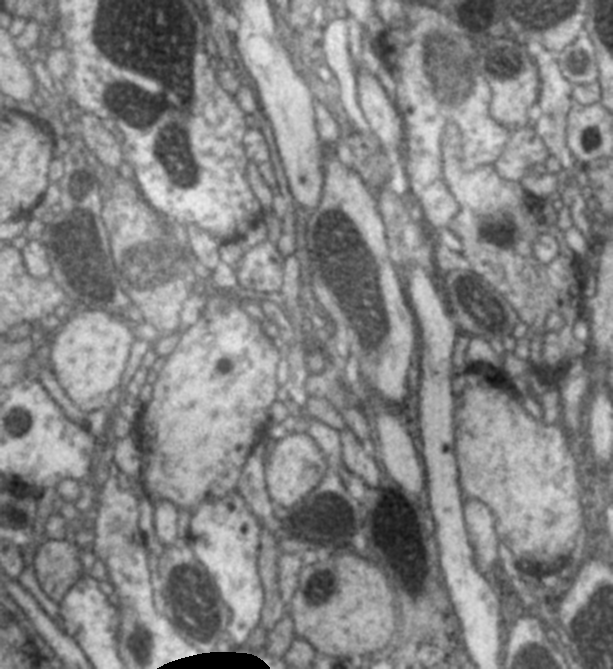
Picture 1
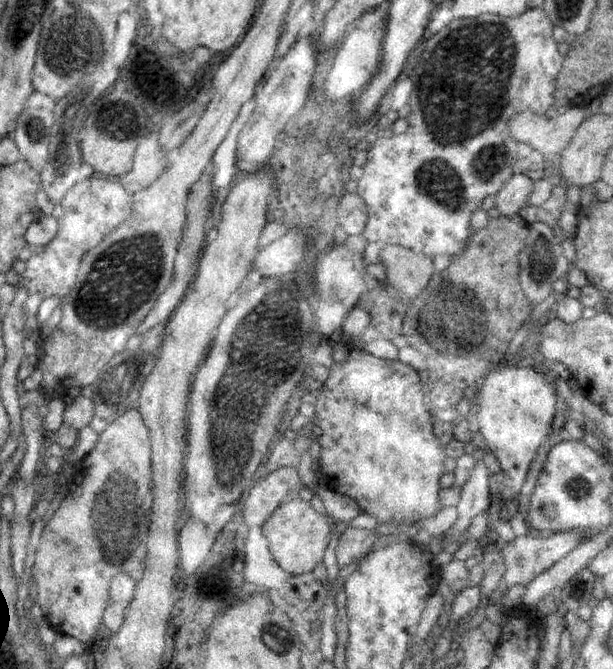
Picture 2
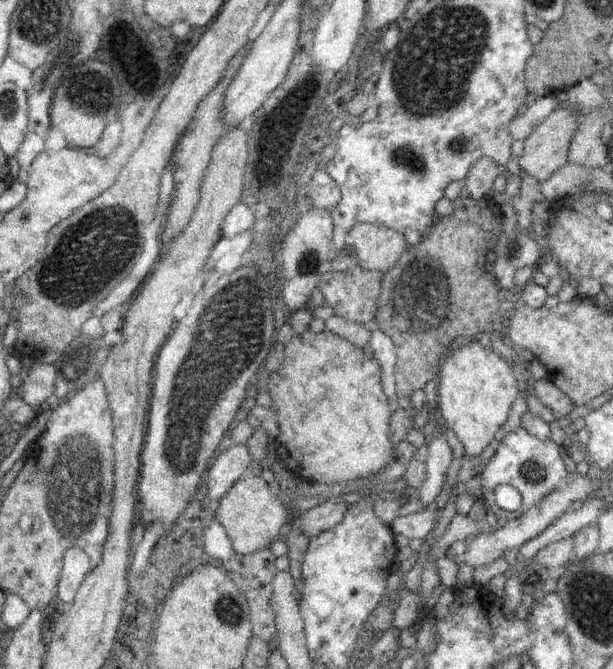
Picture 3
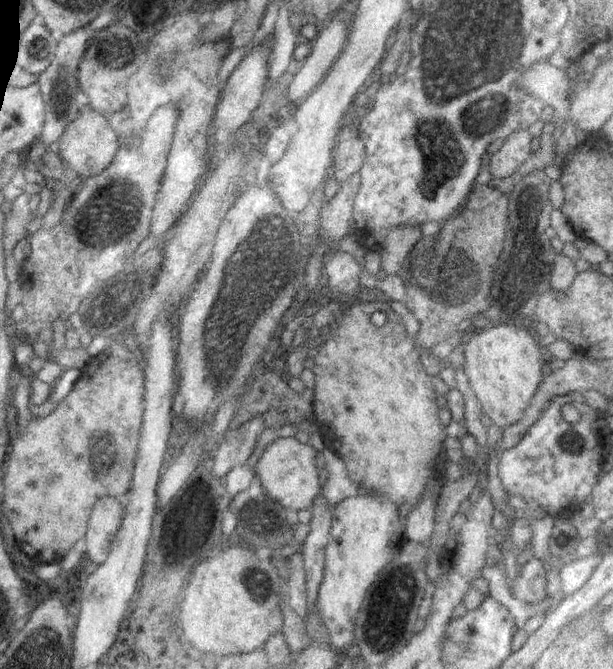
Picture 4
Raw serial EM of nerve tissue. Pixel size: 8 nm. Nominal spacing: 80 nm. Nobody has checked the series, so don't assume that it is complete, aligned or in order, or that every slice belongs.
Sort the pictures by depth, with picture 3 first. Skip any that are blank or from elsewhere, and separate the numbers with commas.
3, 2, 4, 1

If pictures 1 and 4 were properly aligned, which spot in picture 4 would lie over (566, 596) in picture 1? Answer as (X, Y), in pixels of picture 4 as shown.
(14, 581)

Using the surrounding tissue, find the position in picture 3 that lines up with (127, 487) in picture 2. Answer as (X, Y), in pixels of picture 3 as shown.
(87, 461)

